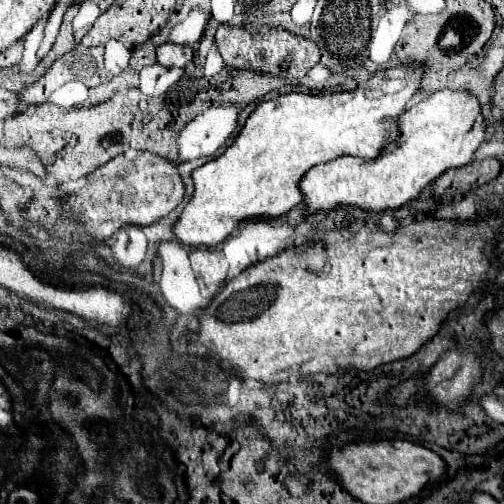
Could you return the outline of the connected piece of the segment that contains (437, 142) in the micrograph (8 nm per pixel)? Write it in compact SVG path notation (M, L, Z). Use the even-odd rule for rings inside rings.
M468 90L434 92L400 116L400 130L398 142L388 144L380 156L372 160L340 156L328 164L314 166L300 182L308 212L330 210L340 204L372 212L386 208L396 210L418 198L418 194L446 170L472 162L474 152L486 140L486 122L480 102Z

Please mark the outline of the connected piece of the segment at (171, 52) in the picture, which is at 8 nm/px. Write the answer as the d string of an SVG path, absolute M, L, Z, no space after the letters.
M160 44L156 48L156 58L162 66L178 66L178 68L184 68L188 60L194 58L194 50L190 46L182 46L182 44Z

